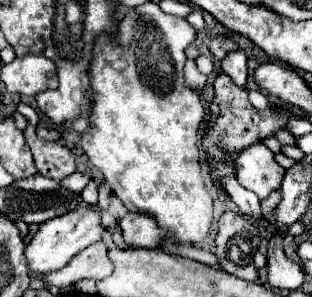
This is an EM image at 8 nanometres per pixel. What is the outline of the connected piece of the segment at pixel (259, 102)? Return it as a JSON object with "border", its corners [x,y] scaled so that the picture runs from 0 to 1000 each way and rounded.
{"border":[[[804,303],[804,310],[798,310],[798,343],[811,350],[817,370],[849,370],[849,364],[862,357],[856,323],[849,323],[843,310],[824,310],[824,303]]]}

